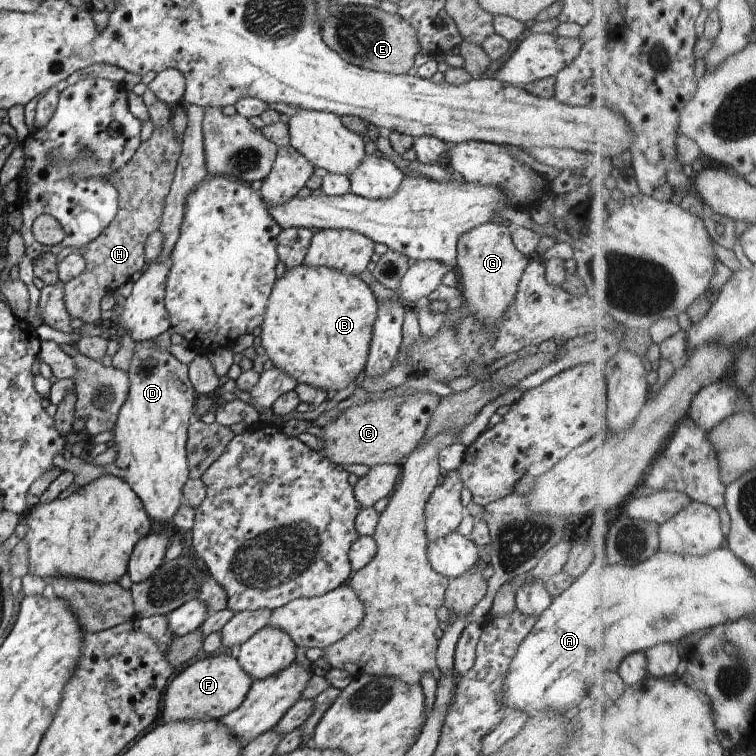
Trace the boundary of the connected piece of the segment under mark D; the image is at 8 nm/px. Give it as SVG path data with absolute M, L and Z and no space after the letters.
M150 340L135 344L127 374L131 383L128 399L120 410L111 437L116 442L117 460L104 468L109 475L124 480L132 488L154 525L174 527L173 519L183 504L183 489L189 480L187 428L195 412L196 398L195 389L189 380L189 366L177 360L170 351L156 349L153 340Z

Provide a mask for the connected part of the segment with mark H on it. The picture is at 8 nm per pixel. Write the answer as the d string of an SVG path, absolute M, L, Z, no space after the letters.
M170 122L162 129L155 128L152 137L141 144L134 157L111 175L111 184L119 195L118 213L103 234L100 234L98 238L79 251L84 256L86 262L84 273L64 283L63 300L70 318L80 319L83 323L99 323L101 321L102 310L100 303L102 298L129 282L134 272L144 272L146 270L145 243L148 236L159 228L165 201L173 182L175 169L177 168L177 161L181 156L181 144L182 142L180 143L176 139L176 133Z

